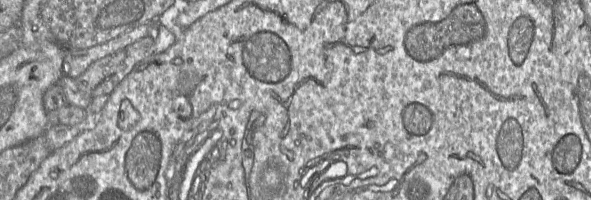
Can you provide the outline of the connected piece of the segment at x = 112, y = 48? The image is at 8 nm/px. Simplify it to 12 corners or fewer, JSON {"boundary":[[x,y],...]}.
{"boundary":[[152,23],[139,25],[87,49],[66,49],[63,74],[82,75],[95,61],[144,38]]}

